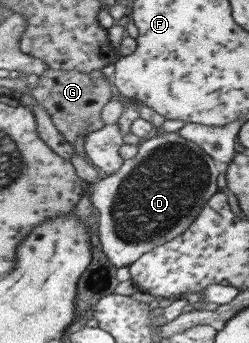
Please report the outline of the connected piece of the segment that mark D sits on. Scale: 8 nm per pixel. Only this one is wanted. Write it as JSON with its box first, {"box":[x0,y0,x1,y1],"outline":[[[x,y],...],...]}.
{"box":[88,131,220,268],"outline":[[[179,131],[173,133],[166,133],[159,137],[150,136],[139,144],[138,154],[134,158],[129,158],[114,174],[107,175],[107,177],[100,178],[97,182],[88,188],[89,201],[99,212],[99,240],[104,248],[104,253],[108,255],[110,262],[117,268],[124,268],[134,265],[142,255],[148,254],[150,250],[154,250],[157,246],[166,244],[174,240],[178,235],[181,235],[193,222],[196,217],[201,213],[201,210],[208,204],[208,201],[218,193],[218,176],[220,170],[216,168],[216,160],[214,160],[201,146],[198,146],[191,140],[186,140]]]}

